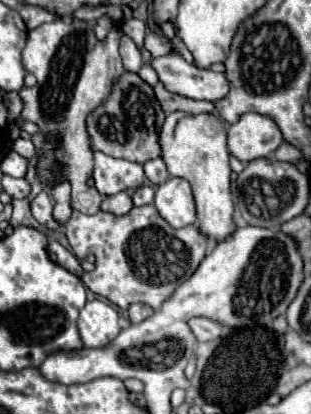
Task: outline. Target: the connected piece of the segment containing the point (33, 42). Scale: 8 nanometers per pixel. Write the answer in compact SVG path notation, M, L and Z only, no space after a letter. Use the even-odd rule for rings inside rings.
M58 19L54 23L44 23L40 27L36 27L34 31L28 33L28 41L26 47L22 51L22 63L26 67L26 71L30 71L32 75L36 75L38 83L30 89L22 87L20 95L24 99L24 109L22 109L22 119L28 119L32 123L36 123L40 127L42 135L62 135L60 143L44 143L44 159L38 163L38 171L40 177L50 181L52 177L56 177L56 173L50 171L50 163L58 161L60 165L66 165L64 169L64 177L72 183L72 209L86 213L86 215L94 215L100 209L102 197L94 187L86 185L86 179L92 175L92 151L90 151L90 139L86 133L86 115L96 109L110 93L114 81L124 73L122 67L122 59L118 53L118 41L122 39L122 27L118 23L112 23L106 39L98 41L96 33L94 33L94 25L98 21L66 21L66 19Z

